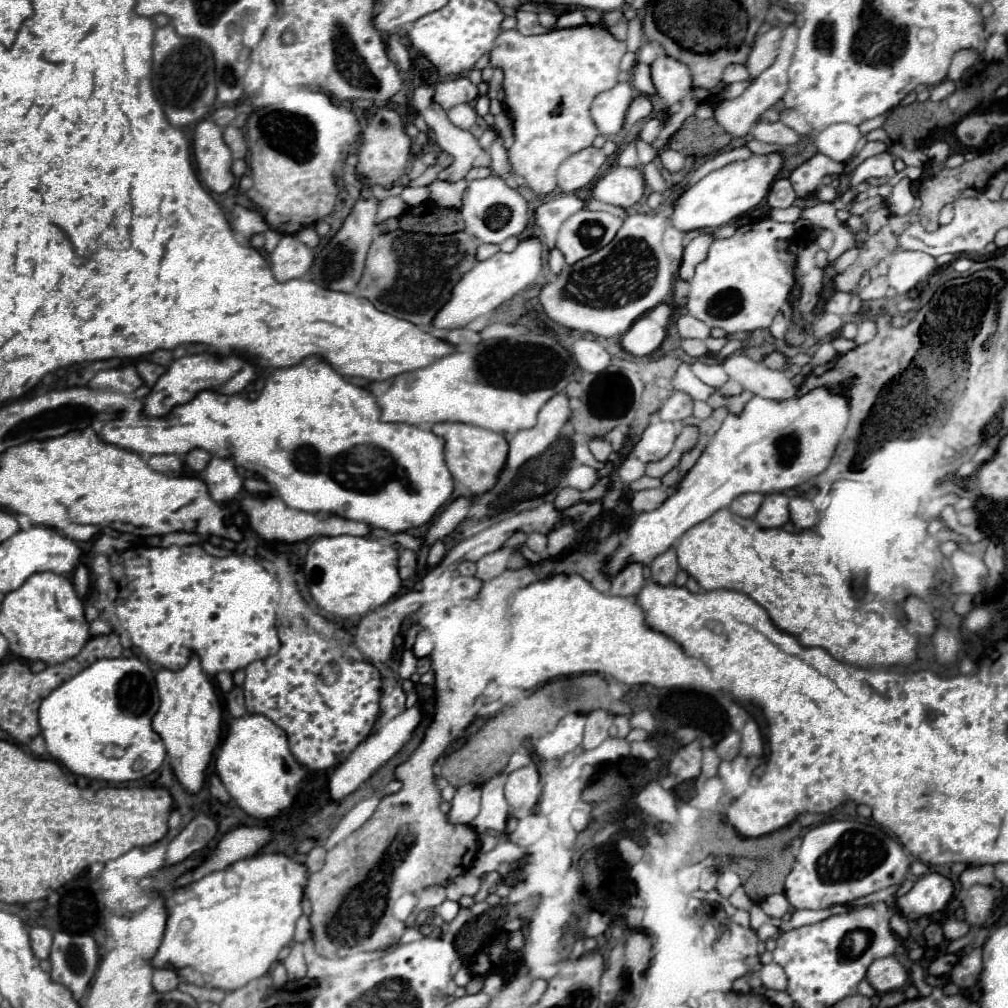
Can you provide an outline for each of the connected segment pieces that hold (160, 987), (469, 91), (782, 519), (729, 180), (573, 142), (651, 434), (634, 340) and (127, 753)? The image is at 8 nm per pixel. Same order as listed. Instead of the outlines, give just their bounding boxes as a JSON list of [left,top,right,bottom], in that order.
[[153,969,179,993],[433,77,477,111],[753,493,789,527],[669,153,781,231],[489,25,627,195],[631,421,677,463],[621,317,665,355],[39,657,166,783]]

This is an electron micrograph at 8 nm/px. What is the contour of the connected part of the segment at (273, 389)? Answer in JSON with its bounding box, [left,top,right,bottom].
[101,355,455,533]

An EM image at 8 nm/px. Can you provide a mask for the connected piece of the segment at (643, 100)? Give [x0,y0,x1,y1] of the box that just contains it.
[627,97,651,125]

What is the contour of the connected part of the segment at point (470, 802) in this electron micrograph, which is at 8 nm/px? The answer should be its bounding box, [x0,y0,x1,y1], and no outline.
[449,785,481,823]

